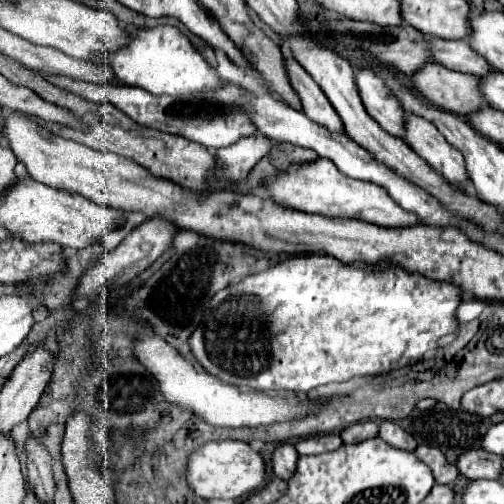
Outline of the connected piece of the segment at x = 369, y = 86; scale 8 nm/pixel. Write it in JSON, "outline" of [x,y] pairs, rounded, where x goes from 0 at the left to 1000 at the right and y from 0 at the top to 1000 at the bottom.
{"outline":[[[712,139],[704,159],[732,230],[776,270],[804,274],[804,218],[764,163],[732,139]]]}

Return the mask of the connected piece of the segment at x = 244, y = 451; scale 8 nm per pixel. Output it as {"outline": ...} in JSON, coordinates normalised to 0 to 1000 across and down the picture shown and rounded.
{"outline":[[[435,873],[407,877],[387,889],[371,913],[371,964],[387,984],[419,992],[419,988],[486,988],[506,980],[526,964],[526,917],[514,897],[498,893],[490,877],[470,873]]]}

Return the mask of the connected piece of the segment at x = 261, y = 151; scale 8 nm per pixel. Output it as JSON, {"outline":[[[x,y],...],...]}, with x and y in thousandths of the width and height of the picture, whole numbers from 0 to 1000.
{"outline":[[[494,270],[478,274],[478,282],[466,282],[466,290],[446,290],[427,302],[431,313],[431,349],[442,349],[458,361],[478,357],[494,345],[494,337],[546,290],[526,270]]]}

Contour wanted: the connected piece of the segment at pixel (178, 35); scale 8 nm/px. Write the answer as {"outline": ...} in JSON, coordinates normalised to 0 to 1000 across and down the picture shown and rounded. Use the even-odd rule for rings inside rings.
{"outline":[[[312,52],[312,56],[300,56],[300,60],[276,63],[272,71],[264,71],[260,87],[248,99],[236,99],[220,115],[212,115],[208,123],[224,135],[236,163],[252,163],[256,171],[276,171],[284,179],[296,179],[300,187],[351,190],[351,187],[383,187],[383,179],[415,179],[415,171],[438,171],[438,155],[431,151],[431,143],[379,91],[375,75],[343,52]]]}

